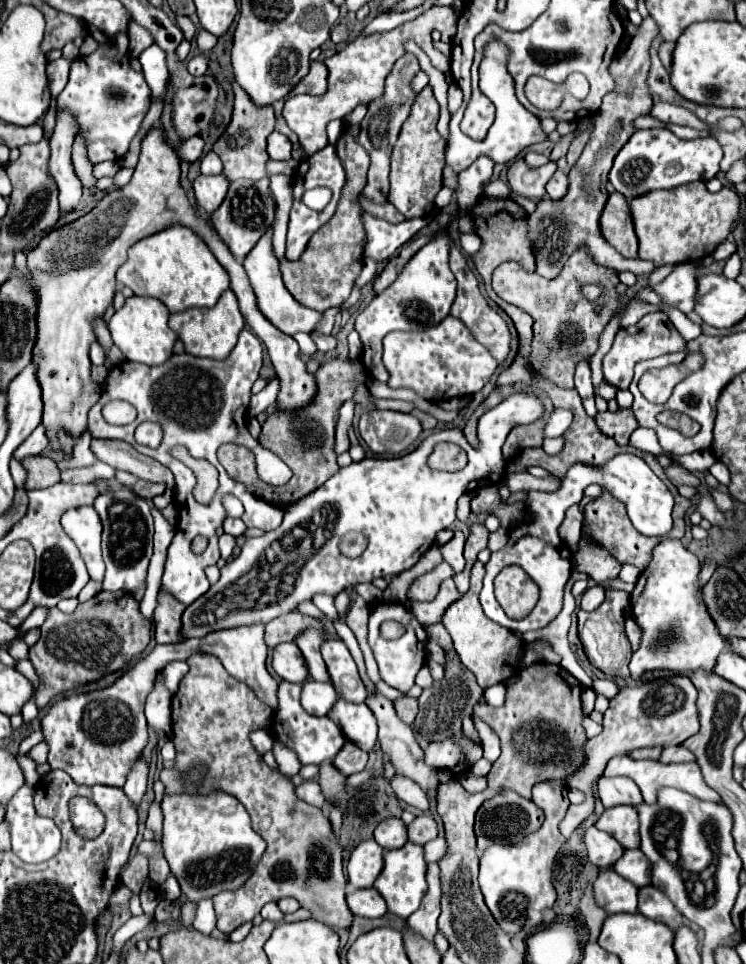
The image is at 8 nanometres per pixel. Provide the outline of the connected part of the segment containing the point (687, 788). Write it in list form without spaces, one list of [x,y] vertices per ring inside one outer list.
[[[615,756],[613,760],[609,760],[607,768],[605,768],[605,776],[629,776],[641,790],[643,794],[643,800],[647,804],[653,804],[657,800],[657,792],[663,788],[663,786],[673,786],[673,788],[679,788],[683,792],[689,792],[697,798],[703,798],[703,800],[715,800],[715,802],[721,802],[719,794],[715,790],[711,790],[703,776],[701,776],[701,770],[695,762],[681,762],[681,764],[661,764],[661,762],[655,762],[655,760],[633,760],[629,756]]]

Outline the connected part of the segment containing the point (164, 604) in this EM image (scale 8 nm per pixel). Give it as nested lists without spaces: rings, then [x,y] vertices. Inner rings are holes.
[[[159,590],[157,608],[153,612],[155,622],[155,640],[159,642],[181,642],[181,614],[185,606],[179,600],[173,600],[167,592]]]

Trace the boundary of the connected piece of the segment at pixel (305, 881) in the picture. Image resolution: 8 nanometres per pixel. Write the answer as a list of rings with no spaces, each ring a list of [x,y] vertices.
[[[193,654],[187,664],[191,666],[191,670],[183,676],[177,694],[173,696],[171,702],[171,718],[173,718],[173,744],[177,748],[177,766],[173,770],[163,770],[161,772],[161,782],[165,784],[165,792],[173,794],[177,792],[177,776],[181,776],[181,772],[189,772],[189,768],[193,768],[193,764],[205,764],[209,768],[209,780],[205,780],[205,784],[201,784],[203,794],[207,794],[209,790],[225,790],[229,794],[233,794],[249,812],[251,816],[251,826],[253,830],[267,842],[267,850],[261,858],[261,862],[257,864],[257,870],[253,872],[253,876],[247,880],[247,884],[235,892],[221,892],[217,896],[213,896],[213,904],[215,904],[215,914],[217,914],[217,928],[225,934],[233,932],[239,924],[253,920],[253,916],[257,916],[261,912],[261,908],[267,902],[277,902],[281,898],[295,898],[299,900],[299,904],[307,910],[313,912],[313,918],[319,922],[325,922],[327,926],[337,928],[347,928],[353,922],[353,914],[347,908],[345,902],[345,872],[343,872],[343,860],[341,860],[341,846],[337,842],[337,836],[331,830],[331,822],[323,816],[323,812],[315,806],[309,806],[305,802],[301,802],[295,796],[295,786],[281,774],[281,772],[273,772],[263,758],[253,752],[255,748],[249,742],[249,732],[263,728],[263,724],[267,722],[267,718],[273,714],[271,708],[267,708],[267,704],[263,704],[253,690],[235,680],[219,662],[219,658],[211,656],[211,654]]]

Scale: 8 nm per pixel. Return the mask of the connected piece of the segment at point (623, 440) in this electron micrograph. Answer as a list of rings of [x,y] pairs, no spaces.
[[[627,408],[627,410],[617,410],[617,412],[599,412],[595,417],[597,428],[613,438],[617,444],[627,444],[629,442],[629,436],[631,432],[639,426],[635,416],[633,416],[633,410]]]

